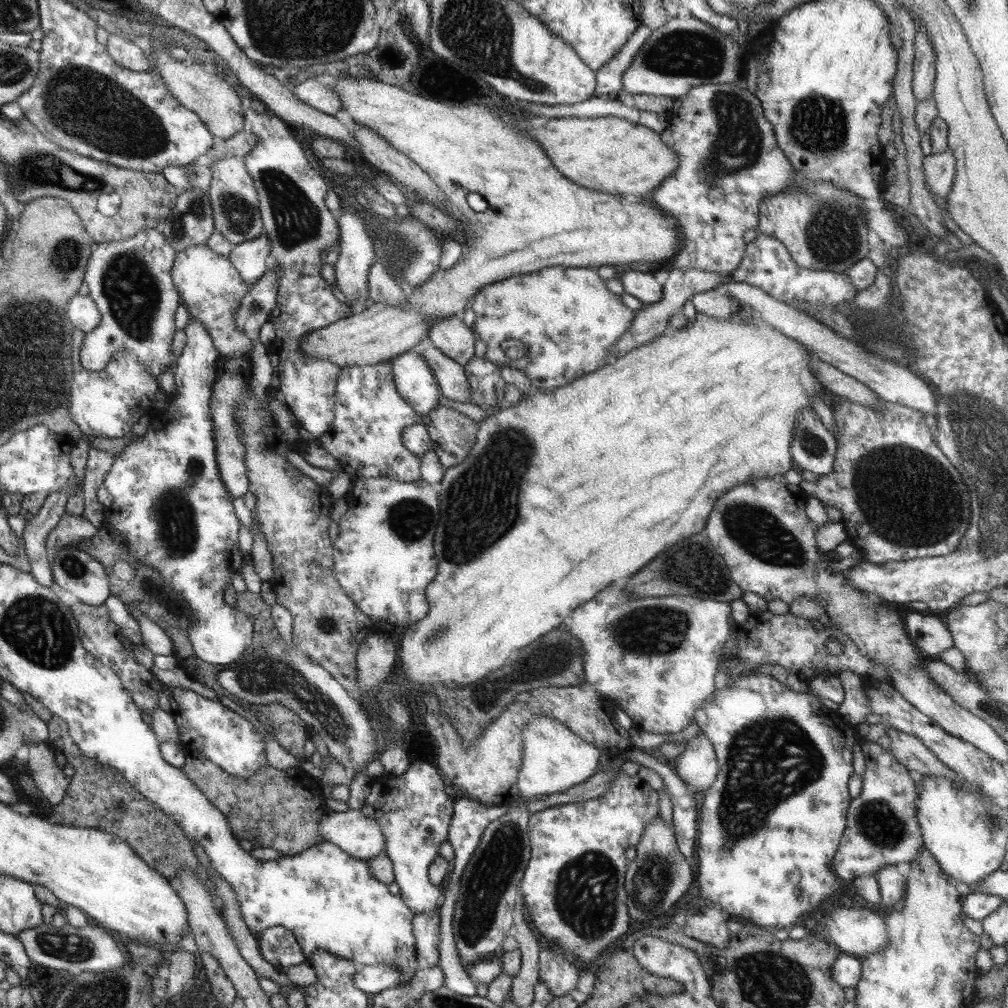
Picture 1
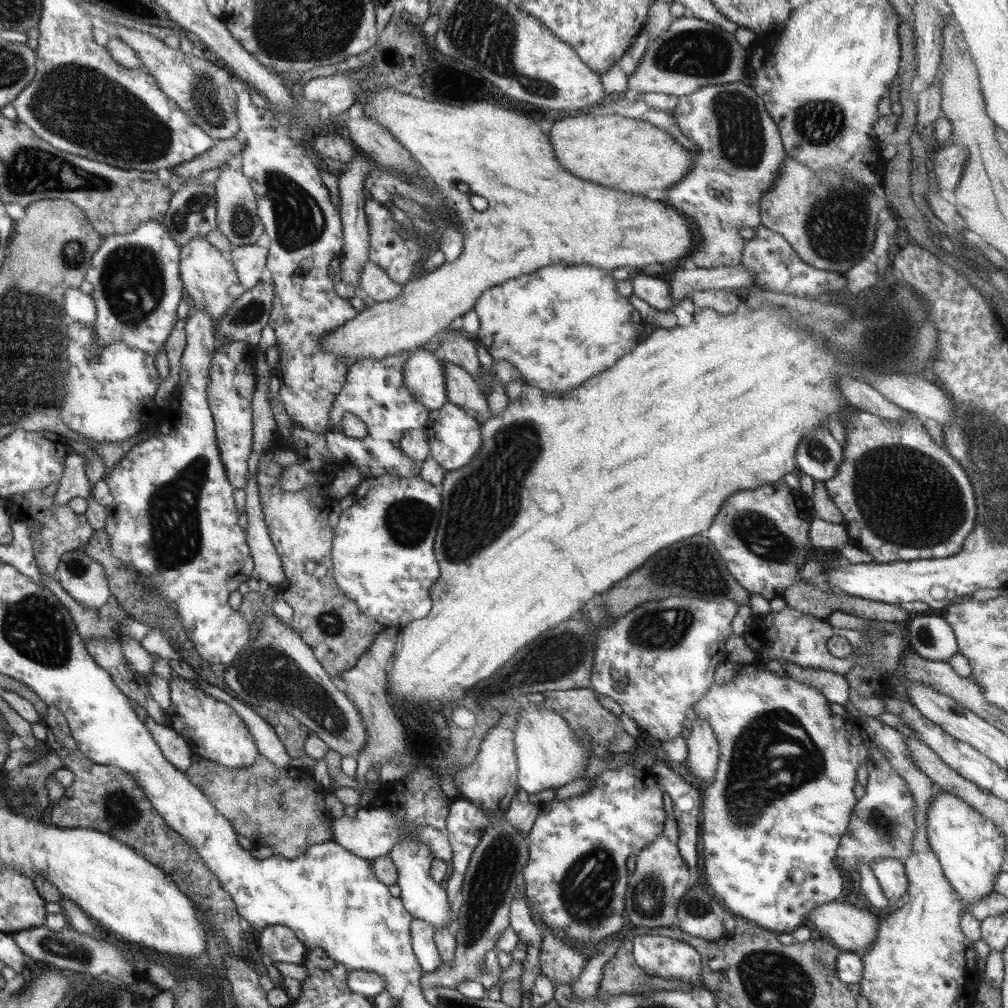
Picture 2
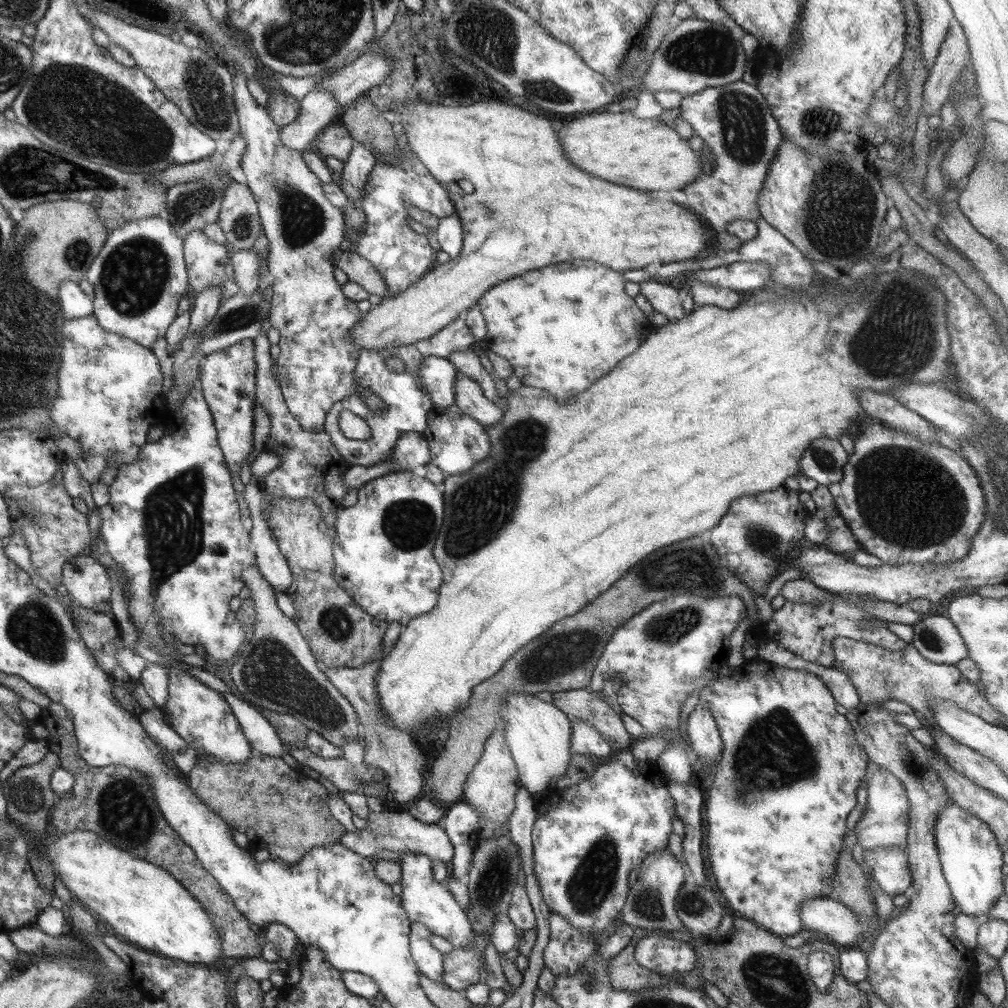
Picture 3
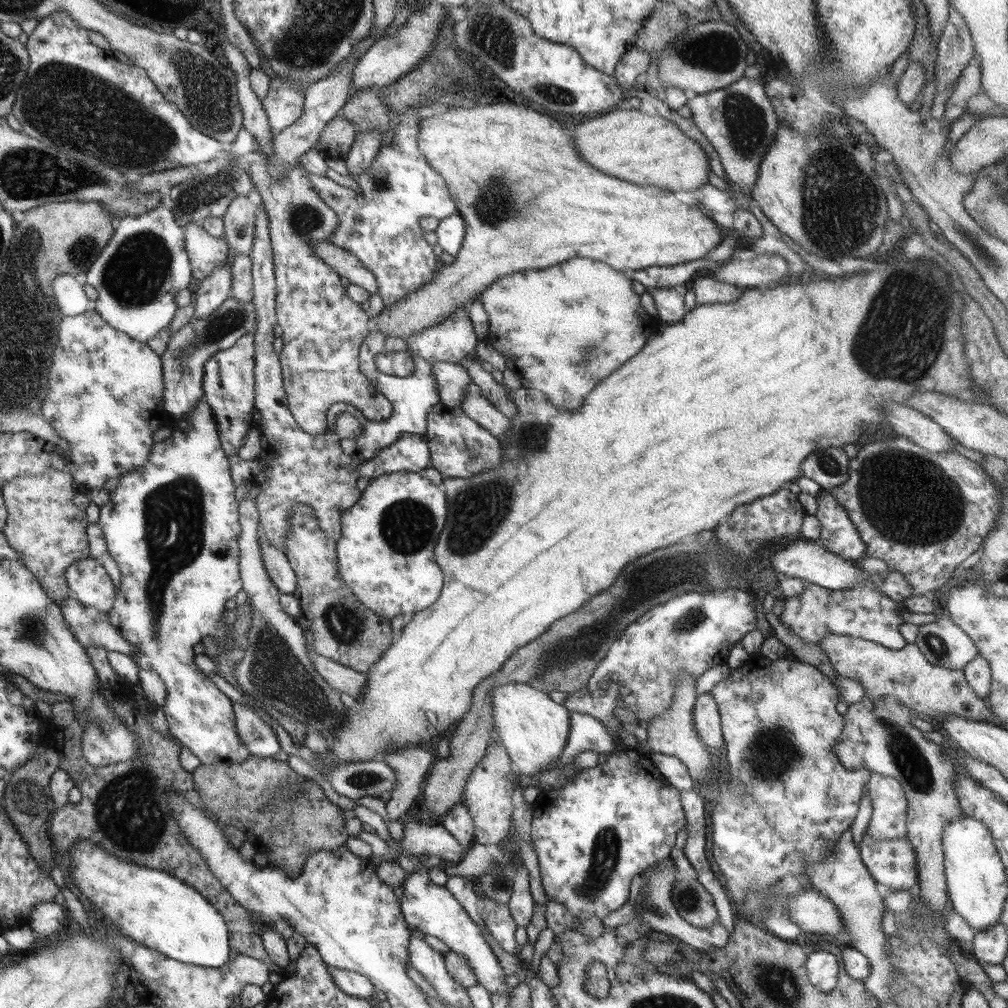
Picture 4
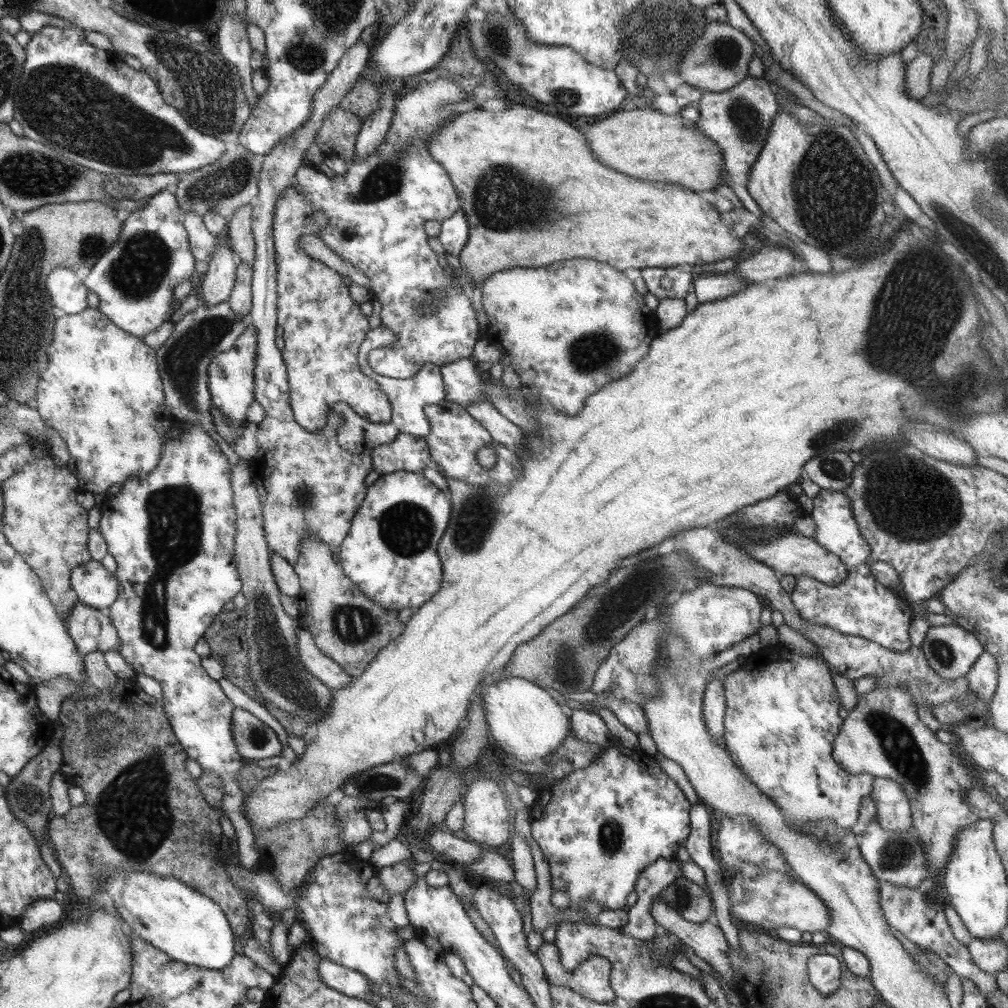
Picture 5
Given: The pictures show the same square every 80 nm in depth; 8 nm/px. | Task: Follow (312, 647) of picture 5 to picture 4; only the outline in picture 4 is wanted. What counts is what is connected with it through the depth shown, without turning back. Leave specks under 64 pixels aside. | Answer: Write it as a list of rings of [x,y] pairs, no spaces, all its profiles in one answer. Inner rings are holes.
[[[307,644],[308,656],[312,659],[316,672],[330,683],[340,694],[348,694],[352,698],[359,698],[364,687],[366,687],[366,675],[355,672],[339,662],[324,658],[322,655],[314,653],[314,649]]]

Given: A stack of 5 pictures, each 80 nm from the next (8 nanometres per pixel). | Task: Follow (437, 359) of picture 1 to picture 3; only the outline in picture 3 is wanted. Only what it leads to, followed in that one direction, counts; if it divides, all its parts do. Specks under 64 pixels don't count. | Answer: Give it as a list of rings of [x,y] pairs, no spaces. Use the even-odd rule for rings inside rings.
[[[460,372],[455,378],[454,400],[458,408],[486,428],[502,418],[503,412],[483,393],[482,387],[474,379]]]

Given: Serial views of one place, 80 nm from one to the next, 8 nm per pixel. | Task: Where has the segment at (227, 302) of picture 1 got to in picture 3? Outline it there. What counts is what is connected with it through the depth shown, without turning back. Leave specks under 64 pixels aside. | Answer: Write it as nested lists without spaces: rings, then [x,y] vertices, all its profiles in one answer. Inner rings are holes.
[[[193,230],[183,238],[183,250],[188,264],[188,286],[196,295],[211,286],[221,286],[223,298],[240,292],[234,281],[229,246],[212,242],[202,231]]]

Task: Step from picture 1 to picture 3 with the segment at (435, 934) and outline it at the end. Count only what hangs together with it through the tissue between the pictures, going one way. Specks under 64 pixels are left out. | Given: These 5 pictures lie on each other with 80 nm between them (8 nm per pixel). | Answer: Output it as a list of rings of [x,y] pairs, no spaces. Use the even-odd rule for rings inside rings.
[[[411,922],[411,931],[409,934],[410,950],[421,974],[443,984],[444,955],[432,946],[430,942],[432,935],[428,927],[419,922]]]

